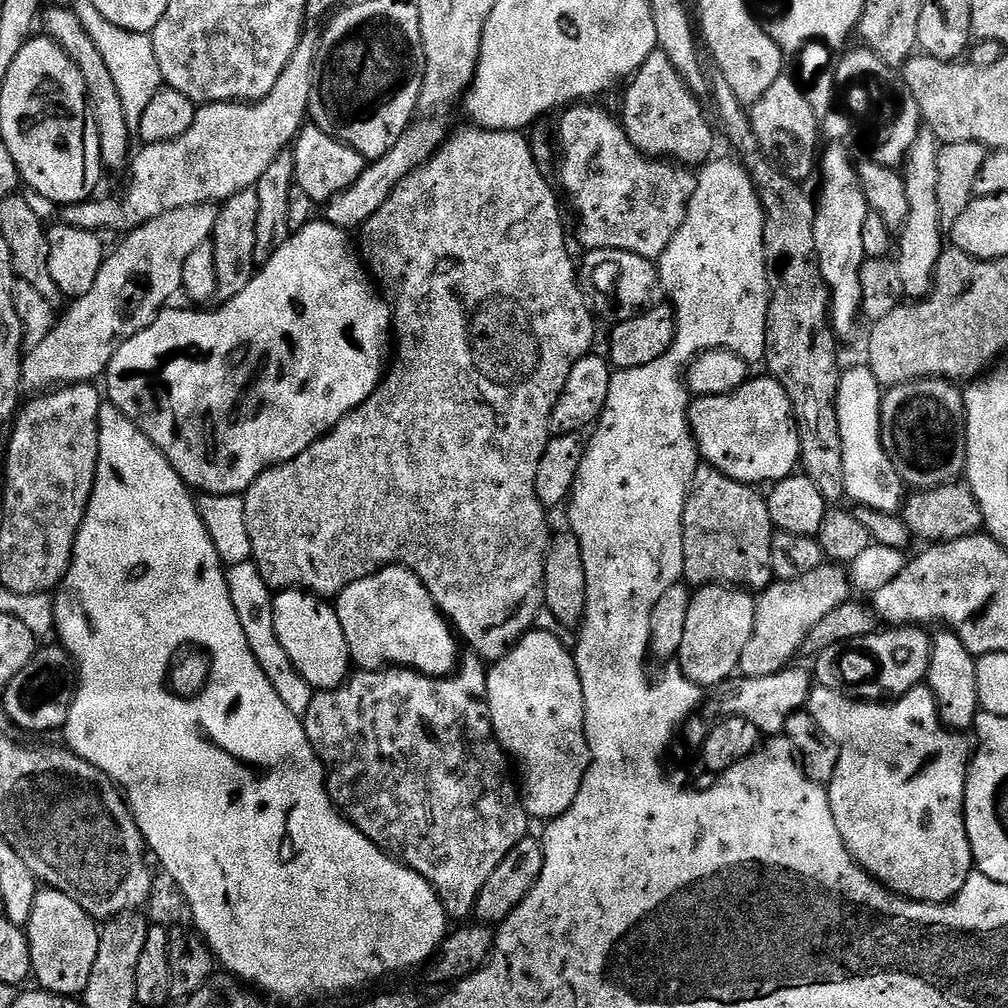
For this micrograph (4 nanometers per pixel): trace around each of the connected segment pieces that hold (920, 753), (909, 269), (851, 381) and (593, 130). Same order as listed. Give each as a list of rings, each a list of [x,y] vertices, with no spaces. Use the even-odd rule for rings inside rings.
[[[816,686],[808,696],[806,710],[814,718],[814,722],[818,722],[818,726],[822,726],[826,734],[830,734],[830,738],[840,749],[840,761],[834,770],[834,778],[826,787],[832,817],[838,826],[838,834],[842,834],[842,842],[847,846],[853,860],[869,876],[879,880],[885,888],[895,892],[898,896],[906,896],[909,900],[921,900],[924,904],[944,904],[947,900],[953,900],[962,890],[962,886],[966,886],[966,878],[974,870],[972,851],[964,821],[964,791],[970,767],[970,744],[968,748],[967,742],[960,737],[963,735],[949,728],[941,720],[940,711],[931,690],[927,686],[921,686],[910,689],[905,696],[893,699],[891,702],[861,702],[829,688]]]
[[[922,130],[903,165],[902,175],[906,186],[906,198],[910,202],[910,214],[904,227],[898,232],[898,271],[902,274],[902,290],[905,297],[924,298],[932,291],[932,279],[936,277],[938,258],[944,253],[946,236],[940,233],[942,221],[938,210],[938,154],[941,145],[934,133]]]
[[[866,364],[848,367],[841,373],[838,398],[839,434],[842,437],[845,497],[859,507],[897,513],[903,507],[906,488],[888,451],[882,446],[881,402],[883,387]],[[905,491],[905,492],[904,492]]]
[[[580,102],[563,113],[565,116],[560,120],[560,144],[558,140],[560,180],[564,183],[564,192],[580,200],[576,204],[578,211],[588,212],[587,247],[617,248],[636,252],[653,262],[659,261],[660,255],[666,246],[670,246],[674,234],[678,234],[686,218],[688,203],[696,189],[697,173],[691,167],[664,158],[644,156],[629,142],[623,123],[617,117],[615,120],[602,109],[591,108],[590,105],[588,102]]]

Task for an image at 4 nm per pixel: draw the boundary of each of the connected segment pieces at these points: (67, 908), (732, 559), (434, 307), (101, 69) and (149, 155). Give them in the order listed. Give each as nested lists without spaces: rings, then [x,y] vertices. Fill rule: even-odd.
[[[40,890],[36,893],[34,910],[26,926],[32,955],[32,976],[39,987],[56,996],[79,997],[90,982],[94,958],[98,958],[100,928],[97,921],[74,898],[61,892]]]
[[[711,466],[697,467],[696,477],[692,480],[692,488],[688,491],[688,499],[684,501],[684,575],[683,579],[692,586],[703,586],[705,584],[726,584],[739,586],[745,590],[751,590],[759,594],[774,583],[772,567],[770,566],[770,546],[772,545],[772,533],[774,525],[768,513],[768,501],[763,495],[759,496],[755,487],[743,484],[737,480],[731,480],[724,476],[716,468]]]
[[[467,127],[462,129],[461,132],[454,133],[453,136],[451,133],[445,139],[444,143],[440,145],[440,149],[421,168],[410,173],[390,194],[390,198],[386,198],[386,202],[358,230],[358,236],[360,236],[360,248],[358,244],[359,255],[362,257],[362,260],[362,255],[364,255],[365,261],[363,260],[363,263],[366,265],[367,271],[374,277],[375,283],[386,293],[386,299],[392,310],[396,361],[393,364],[391,361],[386,375],[380,381],[380,385],[374,390],[374,394],[370,394],[370,398],[366,398],[366,402],[362,402],[349,416],[342,418],[342,422],[334,425],[327,436],[323,436],[318,442],[314,442],[302,454],[298,454],[298,458],[294,458],[285,464],[277,464],[275,468],[267,468],[249,486],[248,491],[243,493],[243,497],[244,505],[246,506],[246,530],[250,530],[252,560],[256,567],[260,569],[262,578],[268,584],[269,588],[273,590],[298,588],[307,590],[321,598],[335,598],[339,596],[342,590],[346,590],[346,586],[350,586],[367,576],[372,576],[382,568],[391,568],[393,566],[409,568],[426,586],[426,590],[432,595],[432,600],[435,602],[436,607],[450,621],[451,627],[458,633],[459,639],[463,643],[465,640],[472,647],[469,649],[475,655],[479,656],[481,660],[495,662],[501,660],[523,638],[525,632],[529,631],[535,625],[532,623],[535,622],[536,615],[539,614],[540,608],[542,612],[542,609],[545,607],[544,567],[546,566],[546,558],[548,557],[550,531],[548,532],[549,513],[536,493],[538,462],[542,462],[542,454],[548,445],[550,429],[552,427],[552,411],[562,394],[562,390],[566,386],[566,378],[570,378],[572,367],[584,356],[589,355],[593,351],[592,343],[596,340],[595,322],[597,323],[597,321],[594,319],[594,313],[589,301],[586,299],[584,293],[580,291],[578,268],[574,260],[572,264],[572,256],[568,253],[568,244],[564,241],[564,224],[560,221],[560,208],[556,205],[556,196],[552,193],[551,186],[544,181],[544,176],[540,173],[541,165],[534,158],[529,137],[520,132],[492,132],[488,128]]]
[[[49,7],[43,13],[42,28],[43,24],[43,35],[47,39],[53,40],[74,61],[86,82],[90,119],[98,130],[101,165],[105,169],[120,168],[123,164],[125,167],[134,152],[134,147],[132,148],[134,132],[128,126],[126,110],[122,106],[118,86],[114,86],[114,78],[110,75],[110,69],[106,66],[106,58],[102,58],[102,54],[98,54],[98,46],[94,46],[94,42],[90,42],[90,34],[86,34],[82,22],[78,22],[76,13],[71,7]]]
[[[305,31],[298,42],[298,50],[294,50],[286,70],[282,70],[282,78],[278,78],[274,90],[270,90],[270,94],[266,94],[264,100],[225,102],[197,107],[194,126],[190,126],[190,130],[186,130],[186,134],[161,144],[144,144],[141,152],[139,149],[131,157],[132,185],[125,190],[121,200],[93,198],[84,200],[81,204],[66,204],[59,209],[61,216],[59,219],[72,228],[87,232],[100,234],[105,228],[108,232],[127,234],[170,210],[178,210],[182,206],[194,206],[195,204],[223,202],[230,199],[235,192],[249,191],[260,181],[262,174],[266,174],[270,162],[274,162],[274,158],[278,158],[278,154],[285,151],[295,141],[301,128],[305,127],[306,121],[309,119],[308,107],[314,86],[314,66],[320,49],[320,38],[319,31]]]

